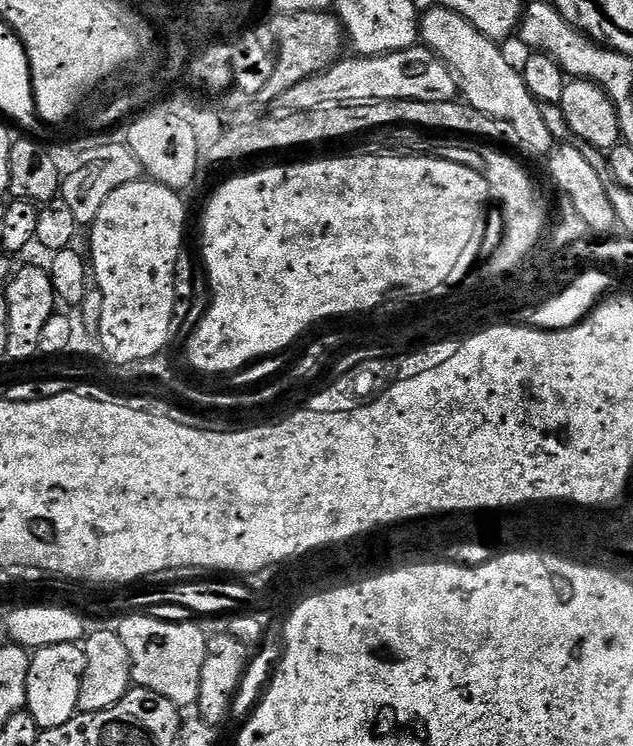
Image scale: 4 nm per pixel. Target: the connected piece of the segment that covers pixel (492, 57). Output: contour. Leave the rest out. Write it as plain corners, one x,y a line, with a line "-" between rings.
433,6
419,17
420,40
423,47
442,57
456,75
458,92
474,110
490,114
514,126
515,143
521,144
532,156
547,157
554,147
546,118
540,113
540,104
530,94
524,73
504,57
497,41
478,31
471,22
449,8

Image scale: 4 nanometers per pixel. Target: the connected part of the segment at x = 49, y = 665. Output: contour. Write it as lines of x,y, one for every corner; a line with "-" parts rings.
79,643
46,646
31,653
32,661
26,674
26,711
41,730
66,726
78,715
78,690
86,670
86,658

